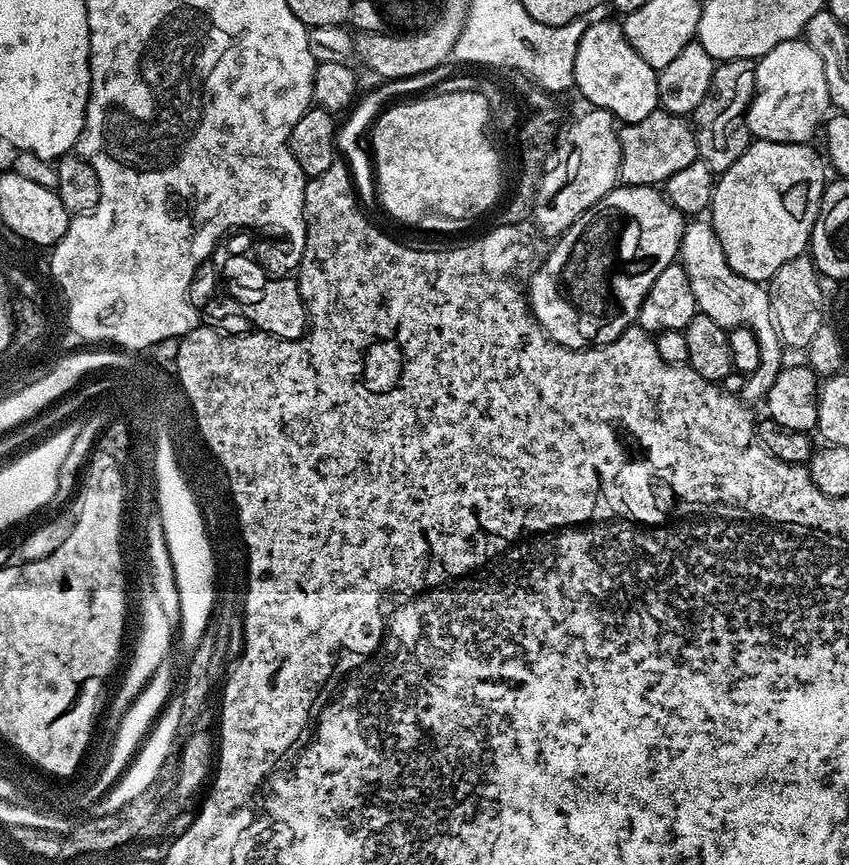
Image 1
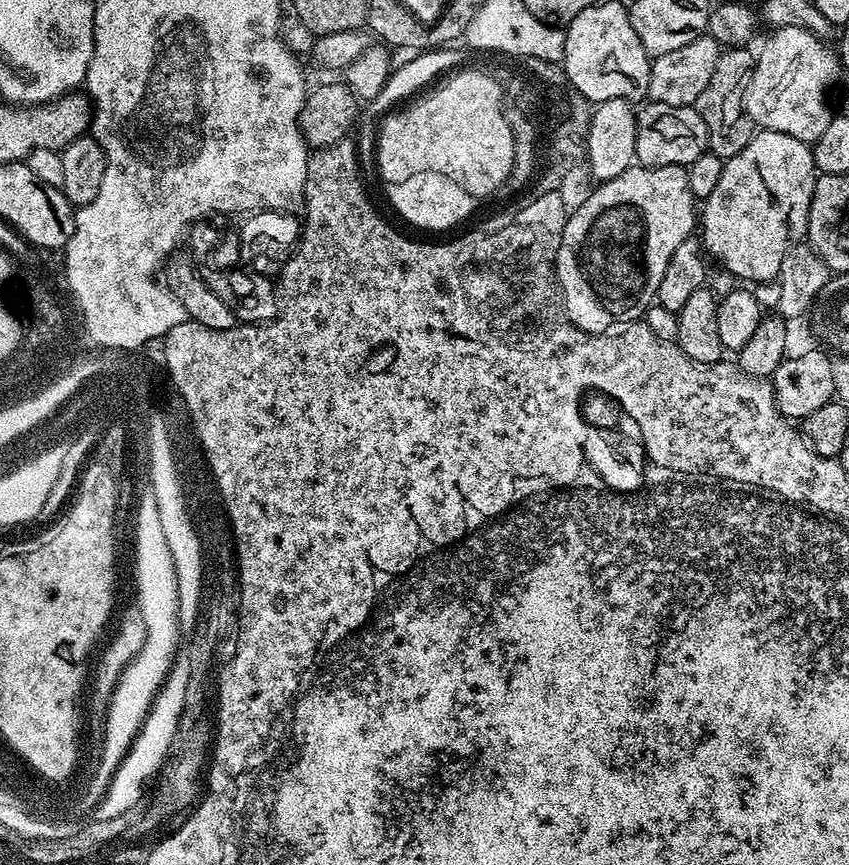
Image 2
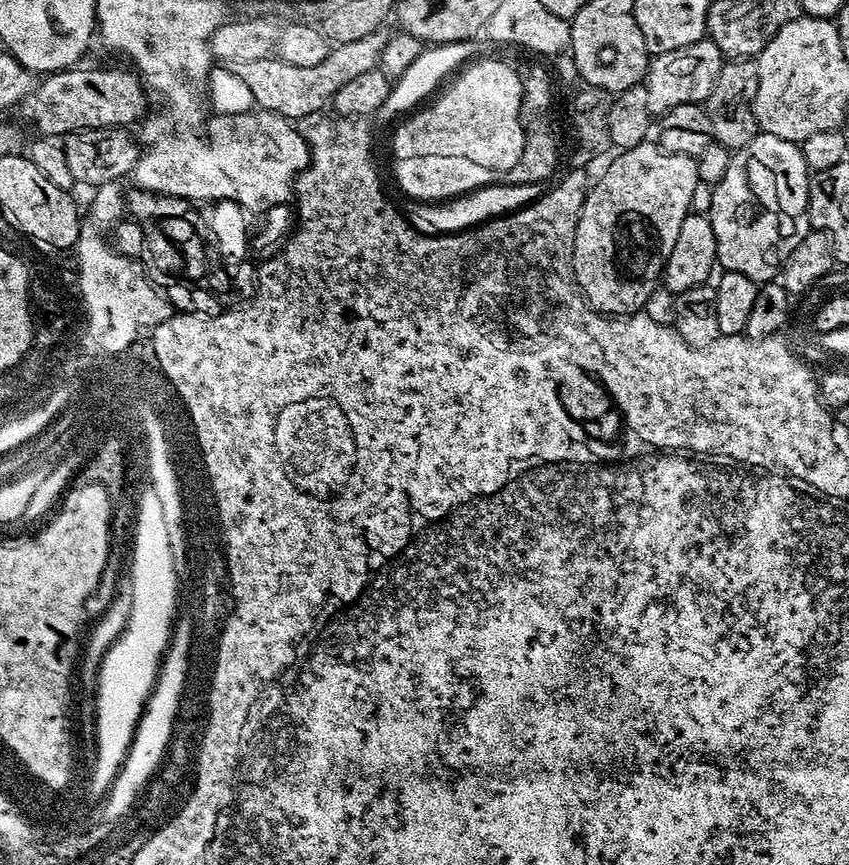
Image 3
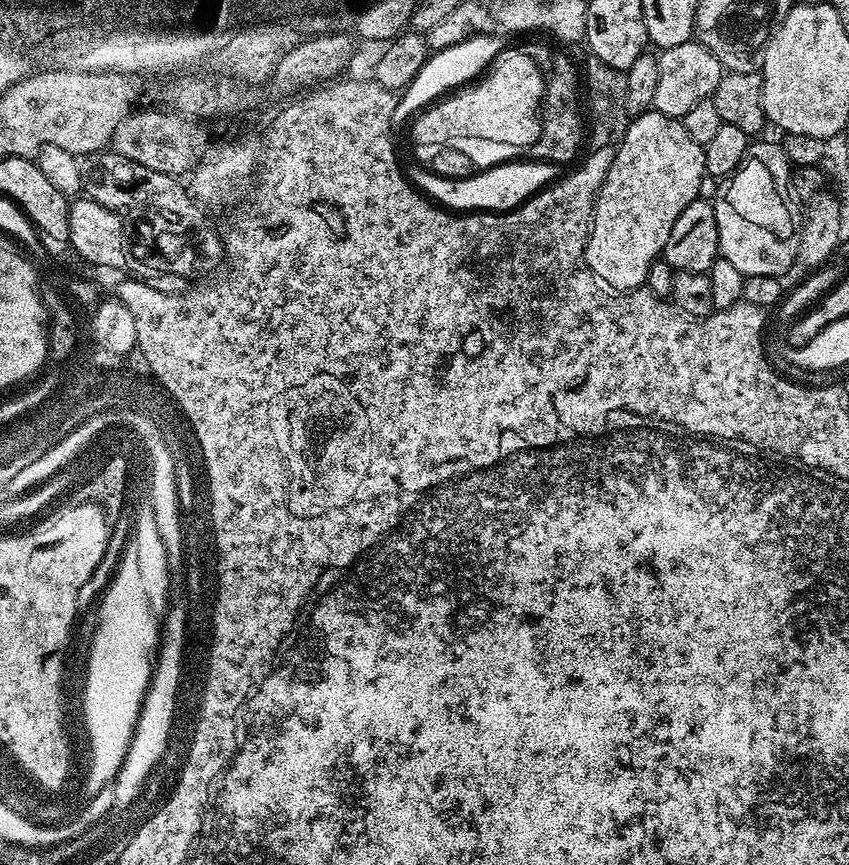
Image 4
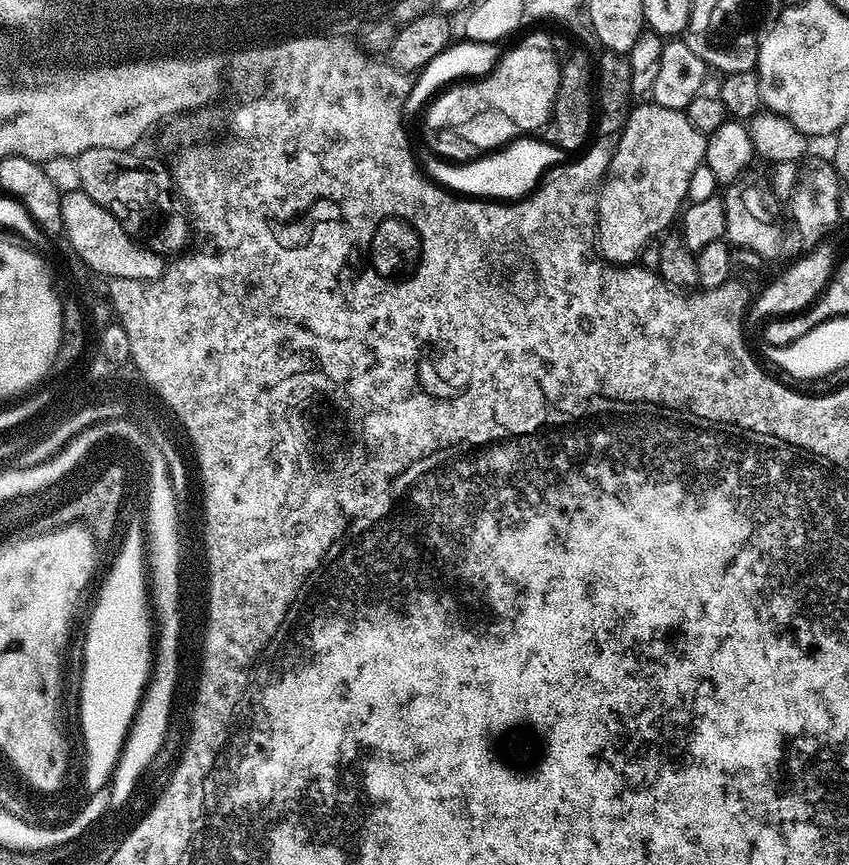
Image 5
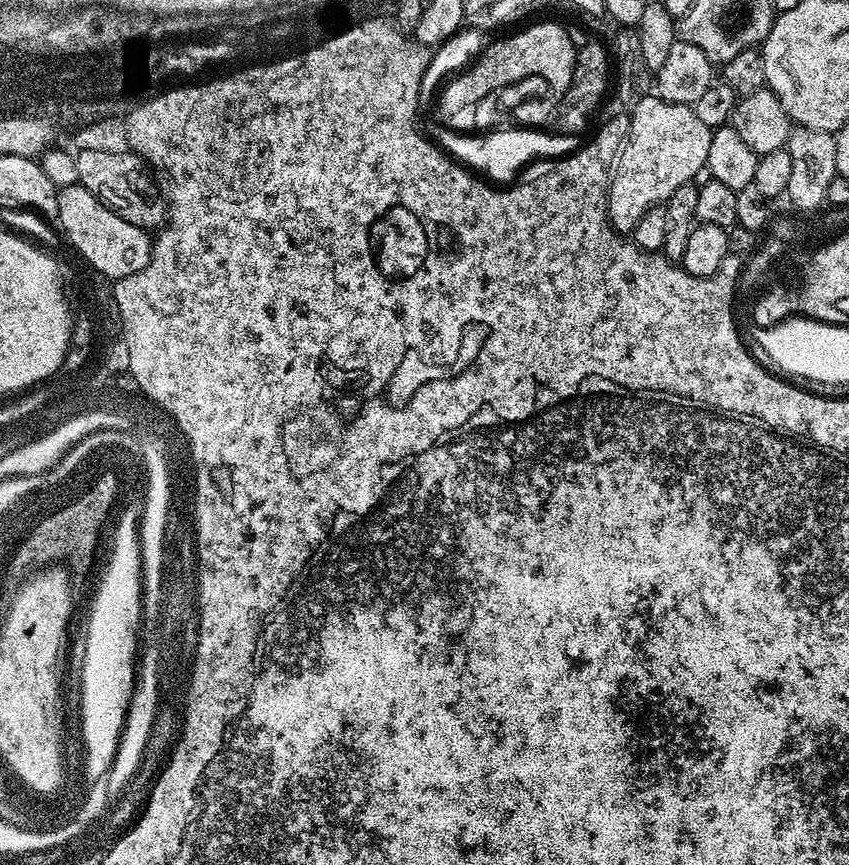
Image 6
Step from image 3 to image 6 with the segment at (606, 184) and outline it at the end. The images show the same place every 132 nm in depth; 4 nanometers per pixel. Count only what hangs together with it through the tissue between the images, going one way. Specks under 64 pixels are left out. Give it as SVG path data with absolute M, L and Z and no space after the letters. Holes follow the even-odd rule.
M655 94L646 95L631 105L628 136L614 161L608 182L608 220L612 227L621 234L632 233L634 226L638 226L638 218L642 218L646 210L655 204L663 204L674 190L678 190L678 186L693 183L697 179L695 176L705 171L712 133L713 129L707 128L689 105L666 102Z

